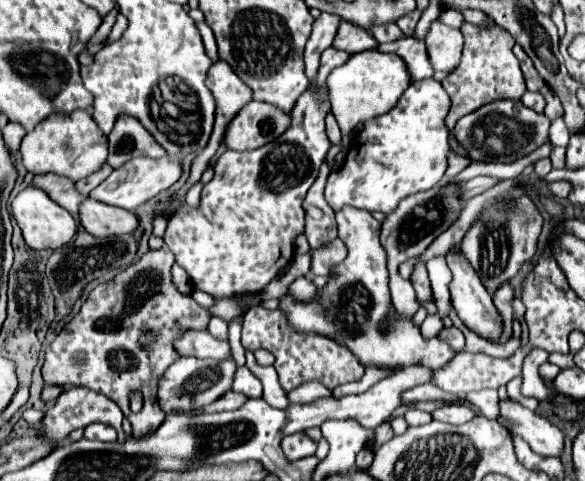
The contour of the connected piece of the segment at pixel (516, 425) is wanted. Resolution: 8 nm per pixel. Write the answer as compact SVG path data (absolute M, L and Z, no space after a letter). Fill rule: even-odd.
M500 402L500 420L510 432L522 436L540 456L560 458L564 452L564 434L536 412L512 402Z

